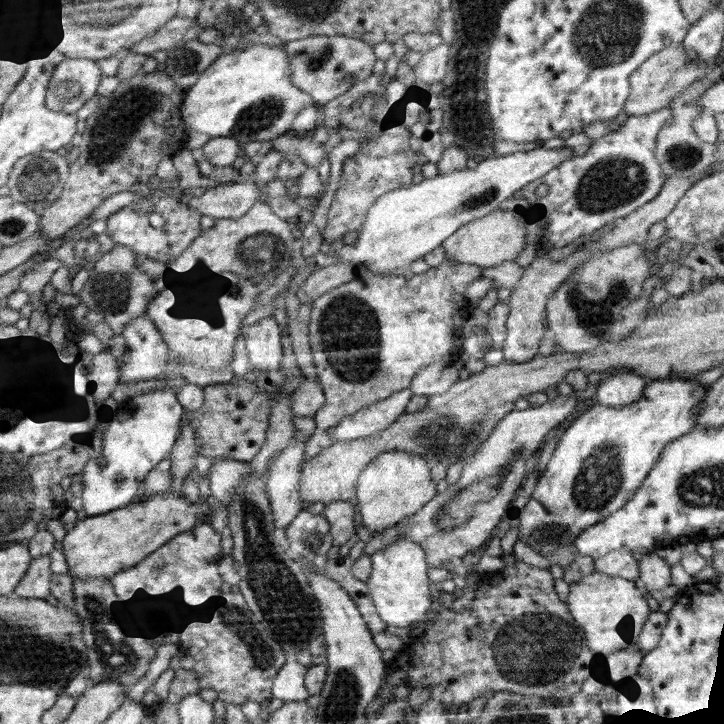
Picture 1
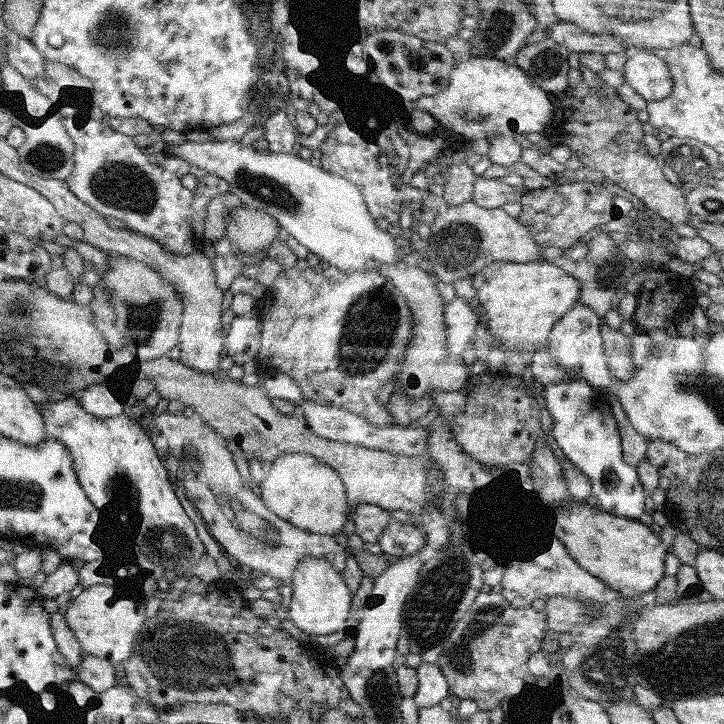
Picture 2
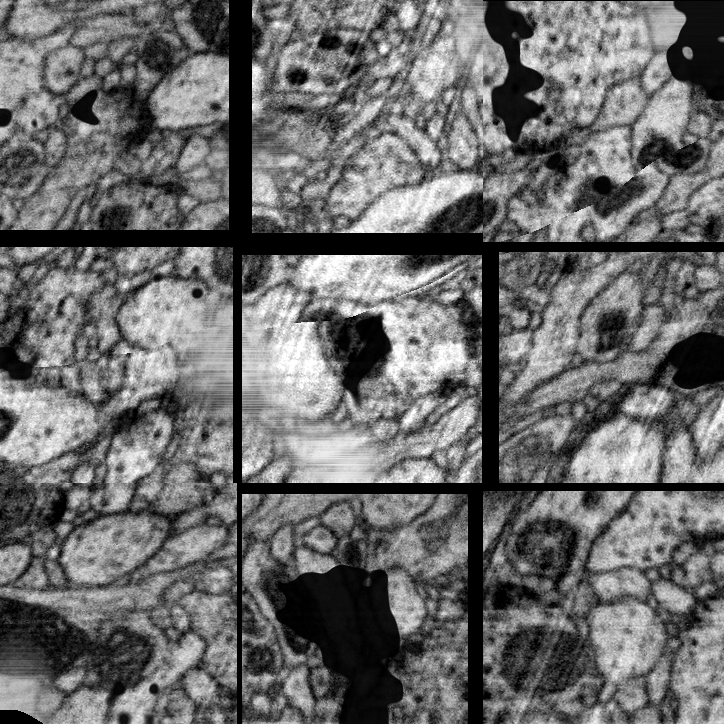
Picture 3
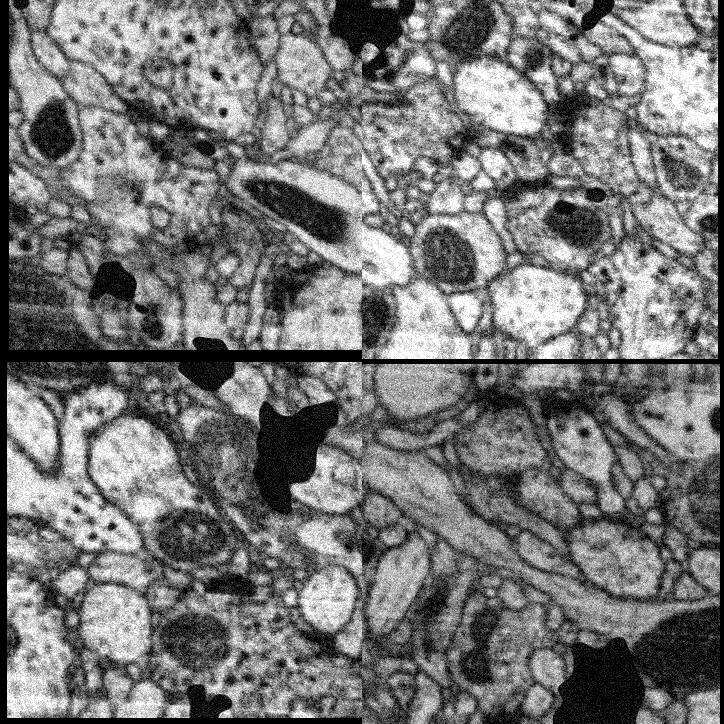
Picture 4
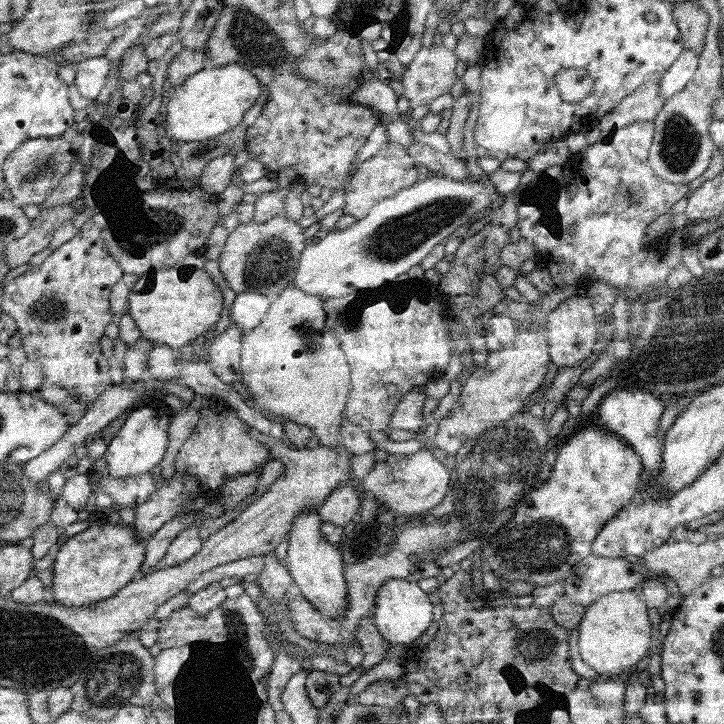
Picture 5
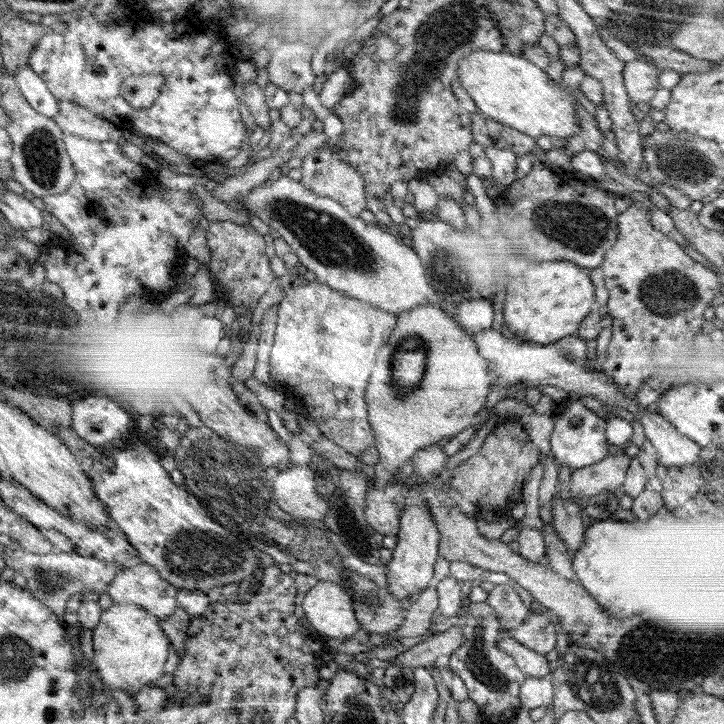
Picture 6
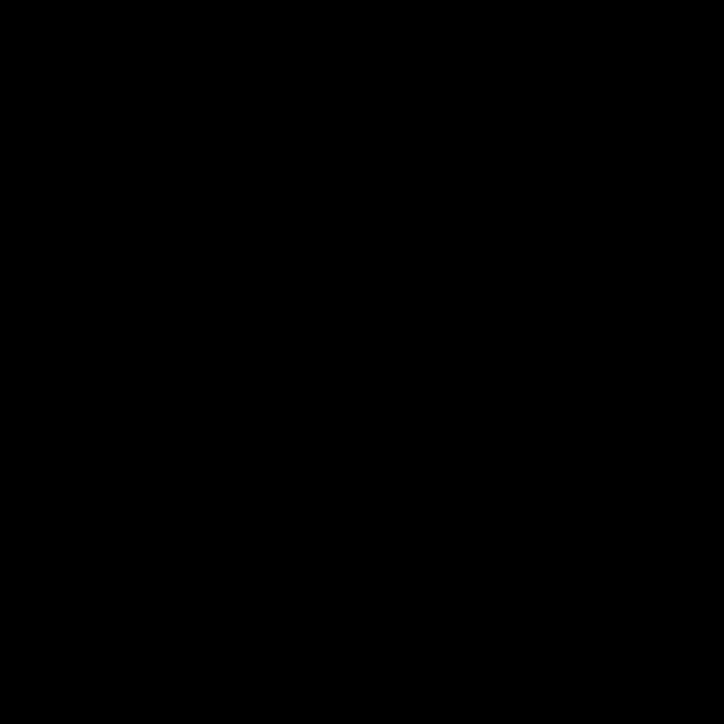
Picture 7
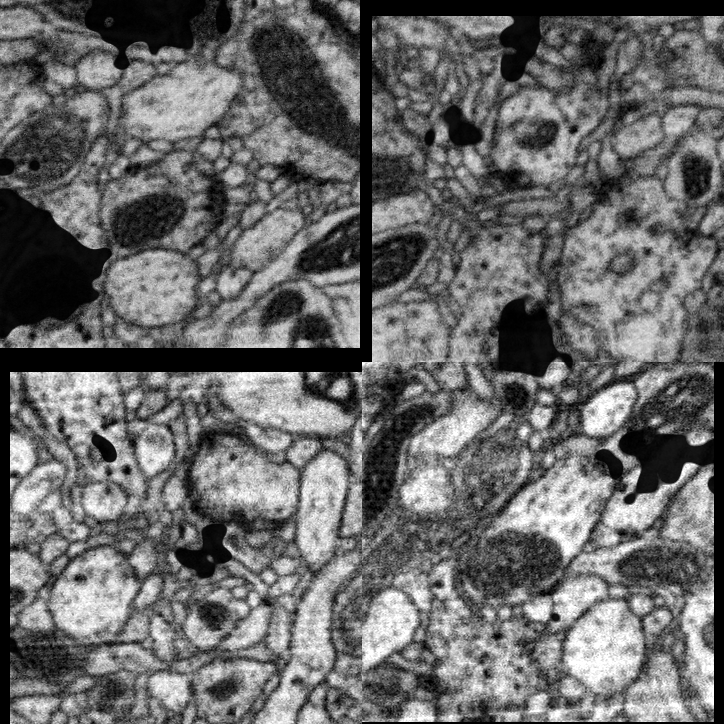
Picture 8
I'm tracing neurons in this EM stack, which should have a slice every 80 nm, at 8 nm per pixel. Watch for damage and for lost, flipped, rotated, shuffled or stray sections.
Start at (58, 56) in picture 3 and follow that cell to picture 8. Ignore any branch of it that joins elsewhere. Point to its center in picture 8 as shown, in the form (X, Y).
(100, 70)

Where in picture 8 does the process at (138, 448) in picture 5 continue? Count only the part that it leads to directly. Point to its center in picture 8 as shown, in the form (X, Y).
(154, 443)

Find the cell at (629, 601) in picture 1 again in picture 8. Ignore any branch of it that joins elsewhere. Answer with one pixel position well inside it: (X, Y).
(605, 650)

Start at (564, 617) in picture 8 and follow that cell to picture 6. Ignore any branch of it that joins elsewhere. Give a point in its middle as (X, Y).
(141, 586)

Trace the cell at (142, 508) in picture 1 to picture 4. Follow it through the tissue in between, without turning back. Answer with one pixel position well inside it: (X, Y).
(620, 560)

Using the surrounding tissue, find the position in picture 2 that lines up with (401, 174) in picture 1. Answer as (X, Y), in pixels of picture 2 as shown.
(333, 161)

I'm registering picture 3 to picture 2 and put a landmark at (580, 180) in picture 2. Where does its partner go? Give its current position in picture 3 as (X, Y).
(122, 184)

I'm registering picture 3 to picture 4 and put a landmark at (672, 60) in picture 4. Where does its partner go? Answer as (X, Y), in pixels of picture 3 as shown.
(21, 53)

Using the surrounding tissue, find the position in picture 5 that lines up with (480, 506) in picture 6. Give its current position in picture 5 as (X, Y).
(240, 495)

